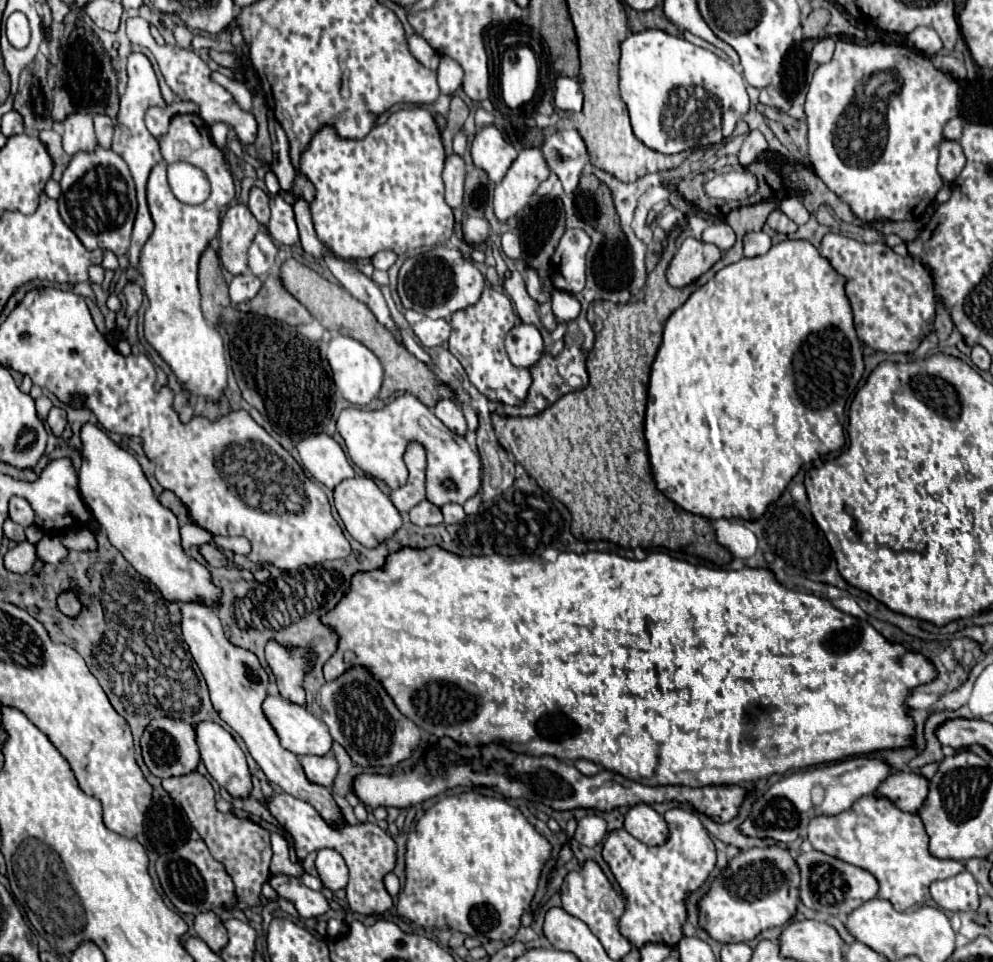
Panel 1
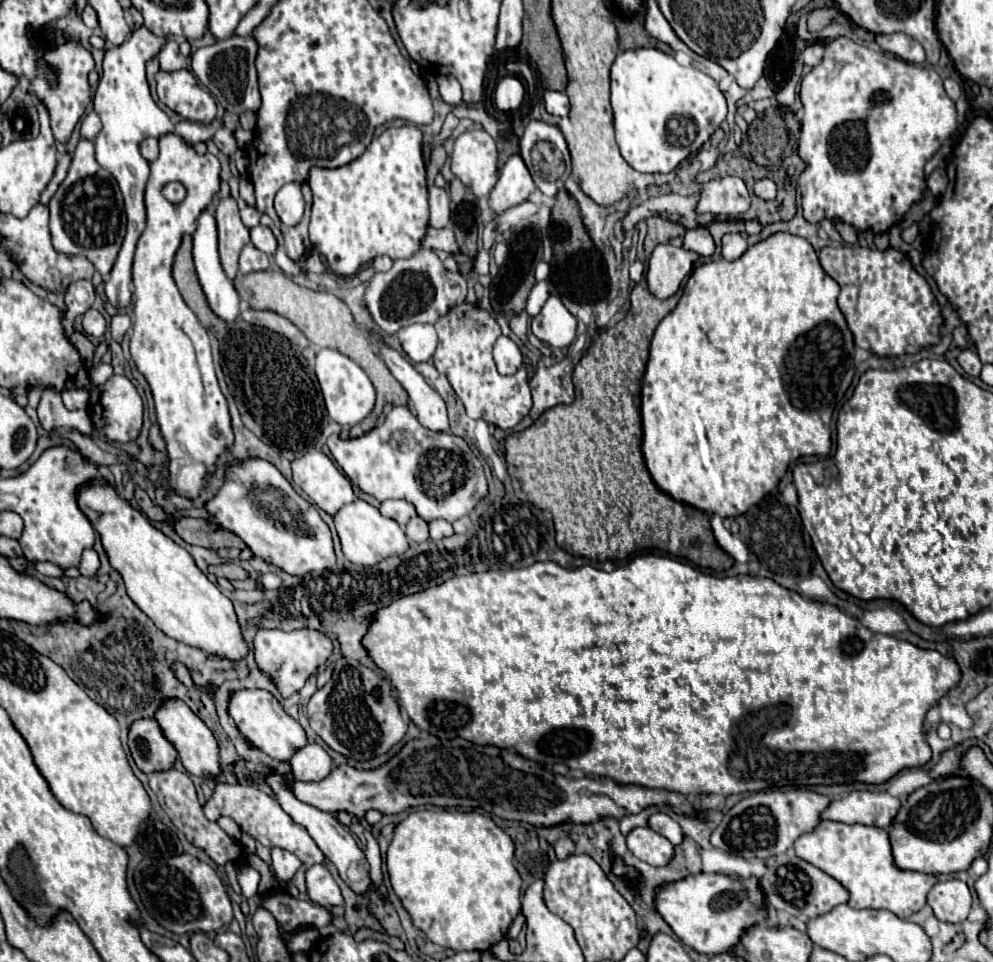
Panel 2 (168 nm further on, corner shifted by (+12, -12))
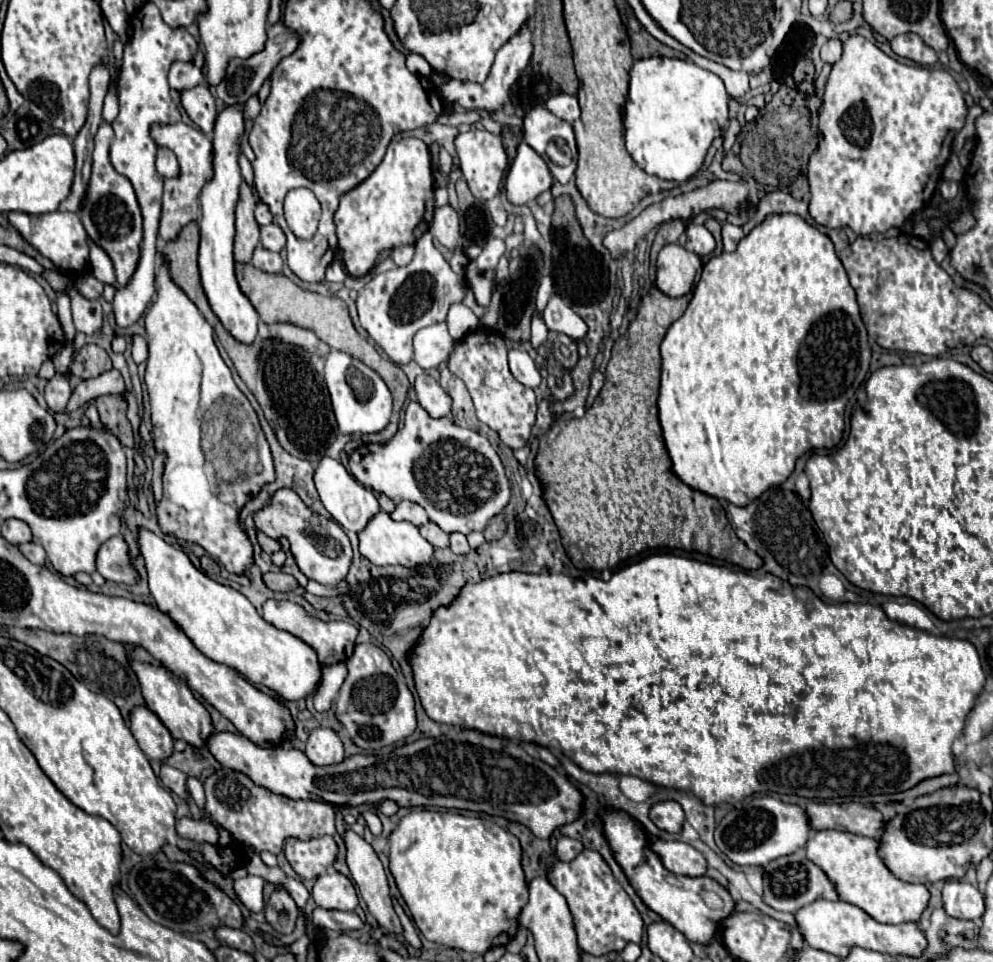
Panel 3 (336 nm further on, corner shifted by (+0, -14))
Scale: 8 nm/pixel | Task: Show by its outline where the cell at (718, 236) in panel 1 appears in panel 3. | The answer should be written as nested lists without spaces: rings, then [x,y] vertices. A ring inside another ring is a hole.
[[[690,223],[686,233],[688,233],[688,243],[686,243],[688,251],[694,251],[696,255],[704,257],[704,255],[710,255],[716,249],[716,241],[714,241],[712,233],[704,225]]]

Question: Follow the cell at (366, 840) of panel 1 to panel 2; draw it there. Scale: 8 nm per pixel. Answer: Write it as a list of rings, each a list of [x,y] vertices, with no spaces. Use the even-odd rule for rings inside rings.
[[[216,781],[212,797],[204,803],[204,815],[210,821],[216,821],[218,817],[228,815],[228,817],[232,817],[240,825],[242,833],[254,837],[262,845],[288,849],[294,855],[298,855],[300,861],[306,863],[306,865],[314,865],[314,863],[322,863],[324,861],[322,851],[316,847],[314,839],[306,833],[306,829],[302,829],[298,823],[294,823],[292,817],[278,805],[278,801],[274,797],[270,797],[266,791],[258,789],[254,783],[230,785],[230,783]]]

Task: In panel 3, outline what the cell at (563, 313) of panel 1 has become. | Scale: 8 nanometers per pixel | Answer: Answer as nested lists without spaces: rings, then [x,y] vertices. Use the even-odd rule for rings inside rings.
[[[555,294],[546,309],[544,309],[544,321],[548,325],[550,331],[556,331],[556,333],[564,333],[568,335],[572,341],[576,341],[578,345],[578,353],[580,357],[586,355],[586,343],[584,343],[584,337],[588,333],[588,325],[584,323],[584,319],[572,311],[564,299],[560,295]]]

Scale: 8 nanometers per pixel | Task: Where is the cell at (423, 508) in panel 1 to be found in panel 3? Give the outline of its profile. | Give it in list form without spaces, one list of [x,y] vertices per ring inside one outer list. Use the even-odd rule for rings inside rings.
[[[432,521],[424,523],[420,527],[420,533],[434,547],[448,547],[448,533],[444,533],[436,523],[432,523]]]

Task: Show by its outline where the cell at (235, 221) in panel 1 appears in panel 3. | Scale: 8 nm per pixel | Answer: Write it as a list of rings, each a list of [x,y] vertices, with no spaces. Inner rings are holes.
[[[248,183],[240,185],[240,197],[236,203],[236,239],[234,239],[234,259],[236,263],[250,263],[252,253],[260,241],[260,229],[254,219],[256,199]]]

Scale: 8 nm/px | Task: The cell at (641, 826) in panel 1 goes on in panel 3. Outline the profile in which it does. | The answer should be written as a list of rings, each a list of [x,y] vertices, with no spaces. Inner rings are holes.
[[[656,839],[650,843],[650,849],[660,857],[662,865],[676,875],[698,877],[706,871],[706,859],[702,857],[702,853],[698,853],[684,841]]]

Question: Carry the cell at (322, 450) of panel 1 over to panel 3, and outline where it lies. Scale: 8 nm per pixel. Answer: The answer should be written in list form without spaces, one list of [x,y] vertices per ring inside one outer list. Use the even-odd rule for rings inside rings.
[[[322,457],[320,459],[320,463],[314,471],[314,485],[318,489],[318,495],[324,503],[324,507],[332,515],[332,519],[348,531],[356,531],[356,533],[362,531],[362,527],[368,523],[370,515],[376,515],[380,511],[380,505],[378,505],[374,493],[370,489],[366,489],[360,481],[356,481],[346,471],[346,467],[332,457]]]

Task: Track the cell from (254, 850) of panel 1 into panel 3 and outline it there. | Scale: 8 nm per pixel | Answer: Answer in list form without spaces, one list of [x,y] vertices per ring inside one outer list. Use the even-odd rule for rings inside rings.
[[[162,765],[162,771],[160,771],[160,781],[164,783],[164,787],[168,787],[172,793],[176,793],[180,799],[186,801],[188,797],[188,789],[186,789],[186,781],[188,781],[188,775],[170,767],[170,765]]]

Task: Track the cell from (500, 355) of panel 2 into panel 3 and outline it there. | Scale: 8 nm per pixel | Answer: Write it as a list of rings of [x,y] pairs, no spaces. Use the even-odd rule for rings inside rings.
[[[514,347],[508,351],[508,363],[510,363],[510,371],[512,375],[524,383],[526,387],[538,387],[542,377],[540,377],[540,371],[536,369],[534,365],[534,359],[520,347]]]

